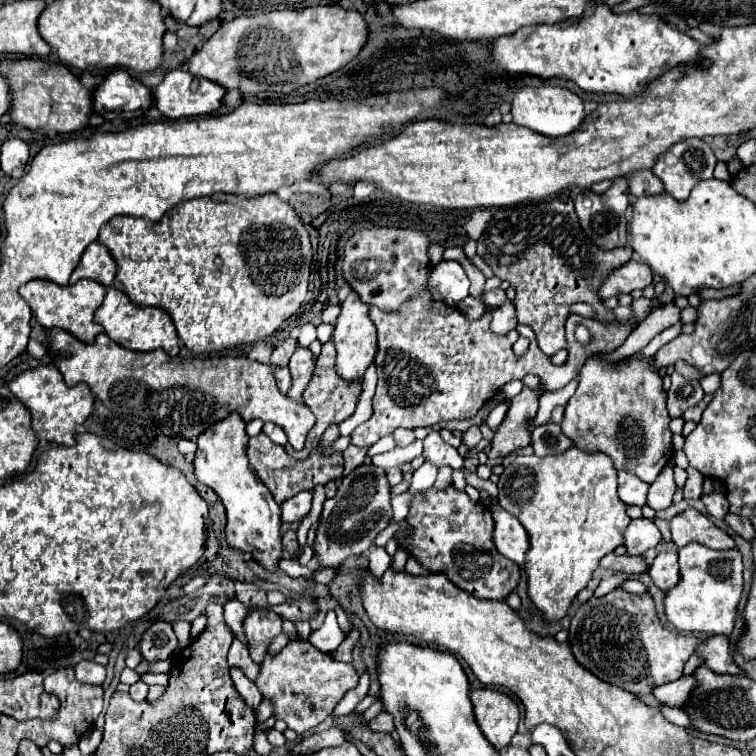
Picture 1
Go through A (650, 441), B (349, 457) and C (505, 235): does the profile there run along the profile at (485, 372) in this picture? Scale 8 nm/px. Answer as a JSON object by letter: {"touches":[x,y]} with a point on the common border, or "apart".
{"A":{"touches":[586,358]},"B":{"touches":[359,446]},"C":{"touches":[539,347]}}

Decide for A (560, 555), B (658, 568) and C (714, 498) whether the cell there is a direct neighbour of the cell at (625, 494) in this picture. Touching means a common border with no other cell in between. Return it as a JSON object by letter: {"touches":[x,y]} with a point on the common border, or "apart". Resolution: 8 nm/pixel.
{"A":{"touches":[617,490]},"B":"apart","C":"apart"}

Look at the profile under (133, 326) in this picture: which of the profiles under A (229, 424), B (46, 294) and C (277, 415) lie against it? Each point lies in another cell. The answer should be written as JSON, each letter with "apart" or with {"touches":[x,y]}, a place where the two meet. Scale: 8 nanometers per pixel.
{"A":"apart","B":{"touches":[97,309]},"C":{"touches":[136,350]}}

